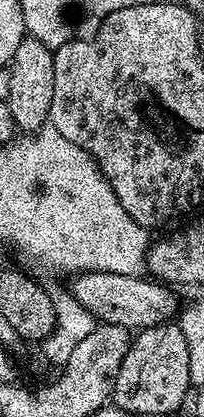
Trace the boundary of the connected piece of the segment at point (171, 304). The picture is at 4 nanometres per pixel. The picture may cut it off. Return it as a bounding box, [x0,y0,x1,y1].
[72,273,179,331]

